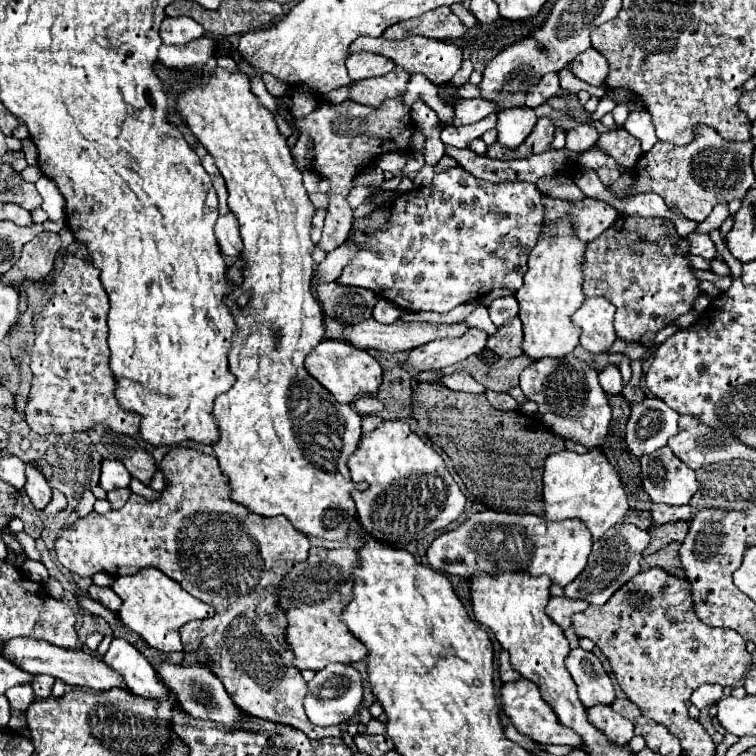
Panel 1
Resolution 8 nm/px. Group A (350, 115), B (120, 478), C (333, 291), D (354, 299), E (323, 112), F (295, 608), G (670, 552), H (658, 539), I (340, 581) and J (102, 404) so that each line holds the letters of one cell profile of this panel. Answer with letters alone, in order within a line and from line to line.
A E
B
C D
F I
G
H
J

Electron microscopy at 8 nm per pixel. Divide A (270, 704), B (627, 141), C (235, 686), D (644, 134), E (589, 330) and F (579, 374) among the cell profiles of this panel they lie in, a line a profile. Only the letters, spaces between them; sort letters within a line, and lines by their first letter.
A C
B
D
E
F

